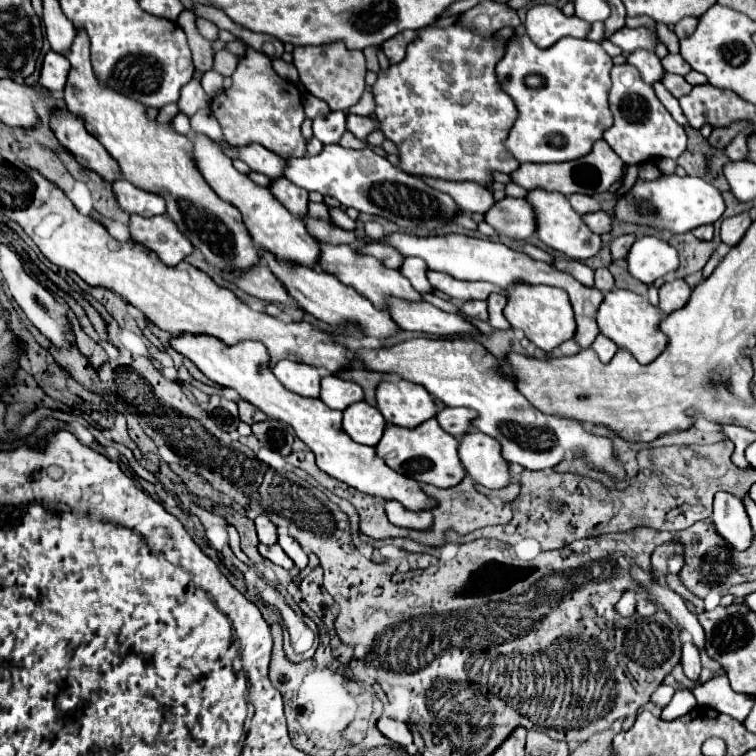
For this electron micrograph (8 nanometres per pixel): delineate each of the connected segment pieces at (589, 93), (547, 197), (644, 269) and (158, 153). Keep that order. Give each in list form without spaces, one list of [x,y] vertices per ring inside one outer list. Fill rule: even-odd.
[[[519,25],[513,35],[513,41],[507,47],[505,57],[497,63],[497,77],[501,81],[501,87],[505,93],[513,97],[519,109],[519,117],[505,141],[507,149],[515,155],[515,159],[521,163],[527,163],[527,161],[553,163],[553,161],[573,161],[573,159],[579,159],[591,153],[593,143],[599,141],[603,133],[613,125],[613,115],[607,103],[607,95],[611,87],[611,77],[609,77],[611,67],[613,67],[611,57],[605,53],[605,49],[599,43],[593,43],[587,39],[565,37],[549,49],[539,49],[525,35],[525,27]],[[529,75],[541,75],[545,79],[545,85],[529,87],[527,85]]]
[[[533,189],[533,191],[529,191],[527,199],[537,213],[537,235],[547,247],[561,251],[567,257],[577,259],[577,261],[595,257],[601,251],[601,235],[595,235],[593,231],[587,229],[587,225],[583,223],[583,217],[573,211],[573,207],[569,205],[565,195],[545,193],[543,189]]]
[[[641,237],[631,247],[627,263],[629,263],[629,273],[635,279],[651,285],[655,279],[671,271],[677,271],[679,255],[669,243],[657,237]]]
[[[77,31],[73,45],[63,53],[63,57],[71,63],[65,85],[67,109],[85,119],[87,131],[99,139],[99,143],[119,163],[123,177],[139,189],[165,197],[167,215],[205,255],[209,265],[223,271],[245,271],[259,263],[259,253],[241,221],[241,213],[233,205],[221,201],[199,175],[197,167],[193,167],[191,135],[173,131],[171,123],[157,123],[155,119],[149,119],[145,105],[125,97],[123,93],[113,93],[109,85],[101,83],[91,65],[89,37],[85,31]]]

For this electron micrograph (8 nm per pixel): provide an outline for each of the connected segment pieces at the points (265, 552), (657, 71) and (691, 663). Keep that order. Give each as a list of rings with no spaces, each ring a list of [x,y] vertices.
[[[259,545],[259,553],[265,557],[265,559],[269,559],[269,561],[273,561],[275,565],[281,565],[283,569],[293,569],[295,565],[293,565],[293,561],[287,557],[287,553],[281,549],[281,545],[271,545],[271,547],[267,547],[267,545]]]
[[[637,49],[635,53],[629,55],[627,63],[631,63],[633,67],[637,67],[639,73],[641,73],[641,79],[643,79],[645,83],[649,83],[649,85],[653,85],[653,83],[657,83],[657,81],[663,79],[663,73],[665,73],[665,71],[663,71],[663,67],[661,67],[659,57],[657,57],[653,51]]]
[[[685,643],[683,645],[683,673],[691,679],[691,681],[699,681],[699,673],[701,673],[701,663],[699,663],[699,649],[693,643]]]

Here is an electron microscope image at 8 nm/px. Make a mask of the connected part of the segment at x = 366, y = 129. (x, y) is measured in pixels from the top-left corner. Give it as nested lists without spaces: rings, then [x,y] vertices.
[[[347,115],[347,131],[351,131],[357,139],[365,139],[373,129],[377,129],[377,123],[373,119],[361,115]]]

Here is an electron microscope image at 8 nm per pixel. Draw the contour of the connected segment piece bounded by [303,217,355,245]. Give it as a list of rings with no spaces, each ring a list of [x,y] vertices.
[[[305,217],[303,221],[307,225],[307,231],[323,243],[349,243],[349,245],[355,245],[355,231],[345,231],[341,227],[333,227],[327,221],[319,221],[319,219],[313,219],[313,217]]]

